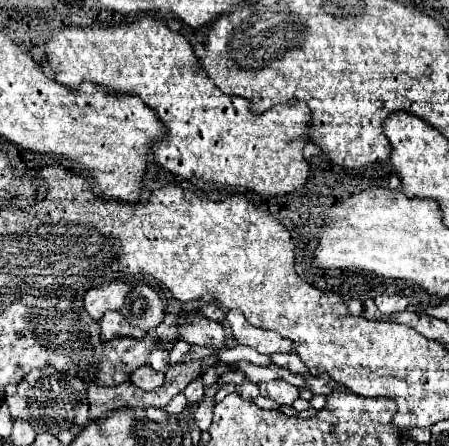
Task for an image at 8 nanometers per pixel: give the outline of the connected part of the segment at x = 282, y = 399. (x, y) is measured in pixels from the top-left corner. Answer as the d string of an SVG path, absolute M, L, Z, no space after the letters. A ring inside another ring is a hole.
M268 381L268 383L258 383L260 395L274 399L278 405L292 405L294 399L298 399L298 387L286 383L286 381Z

